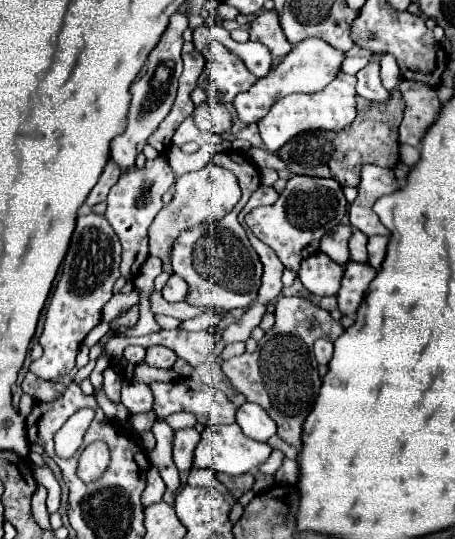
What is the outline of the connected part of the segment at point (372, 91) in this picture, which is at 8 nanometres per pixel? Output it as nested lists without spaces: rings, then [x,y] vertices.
[[[372,60],[364,70],[356,74],[358,84],[356,90],[362,98],[368,98],[370,102],[386,102],[390,98],[390,92],[380,82],[380,60]]]

